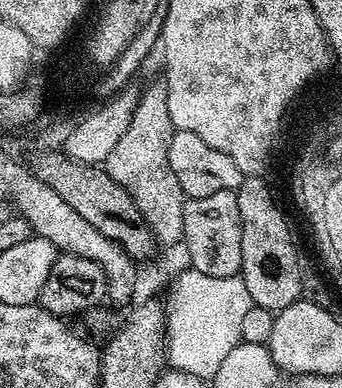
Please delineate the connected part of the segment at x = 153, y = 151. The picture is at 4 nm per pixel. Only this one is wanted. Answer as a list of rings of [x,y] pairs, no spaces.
[[[165,83],[145,85],[141,89],[139,104],[132,114],[128,130],[120,137],[120,142],[108,154],[104,167],[106,173],[136,202],[146,225],[152,230],[159,245],[183,243],[184,206],[188,197],[182,192],[180,181],[172,174],[172,165],[168,163],[168,142],[176,131],[172,118],[168,114],[168,94]]]

